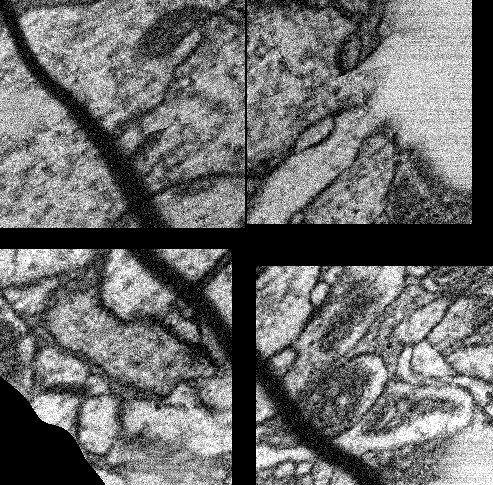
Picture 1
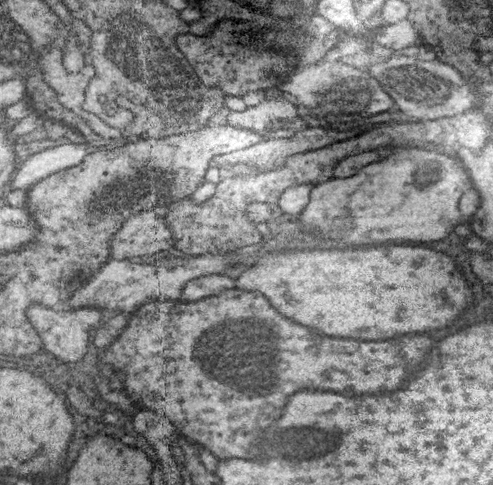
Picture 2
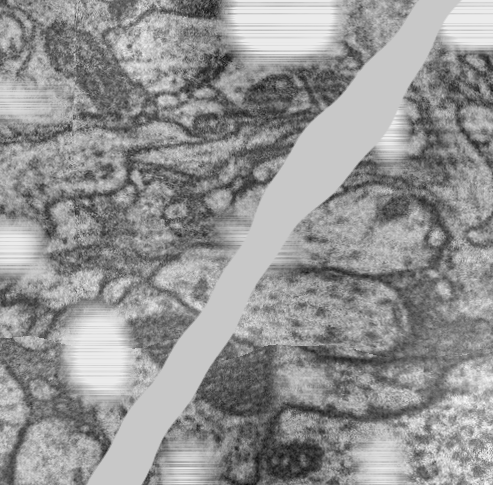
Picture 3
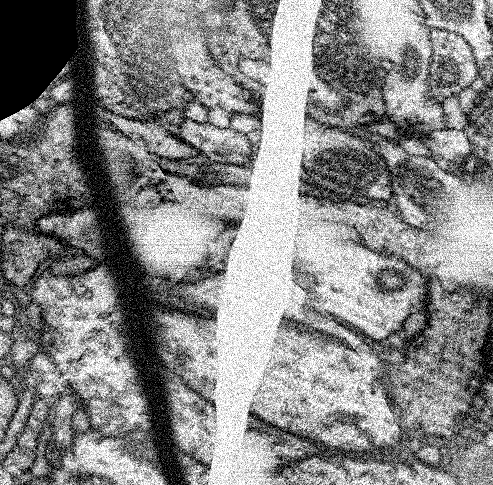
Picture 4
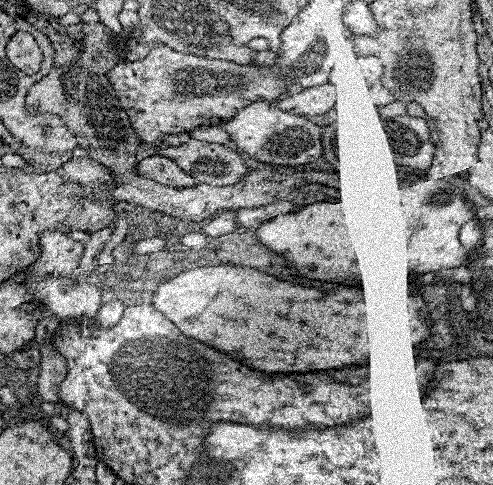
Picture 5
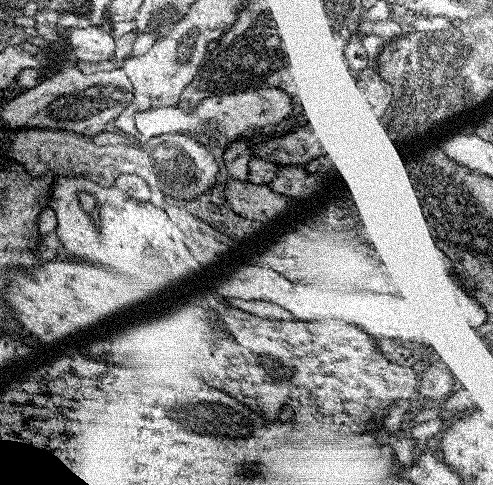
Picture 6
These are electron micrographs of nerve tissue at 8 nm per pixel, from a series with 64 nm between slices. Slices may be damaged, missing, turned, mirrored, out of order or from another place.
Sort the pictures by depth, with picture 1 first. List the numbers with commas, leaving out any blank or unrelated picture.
1, 6, 4, 2, 3, 5

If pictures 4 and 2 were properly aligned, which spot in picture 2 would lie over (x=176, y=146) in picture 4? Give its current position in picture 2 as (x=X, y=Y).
(x=230, y=141)

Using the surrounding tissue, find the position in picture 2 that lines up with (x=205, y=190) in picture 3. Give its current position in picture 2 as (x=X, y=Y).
(x=281, y=188)

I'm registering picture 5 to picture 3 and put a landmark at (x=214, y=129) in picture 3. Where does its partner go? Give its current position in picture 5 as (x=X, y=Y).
(x=210, y=172)

